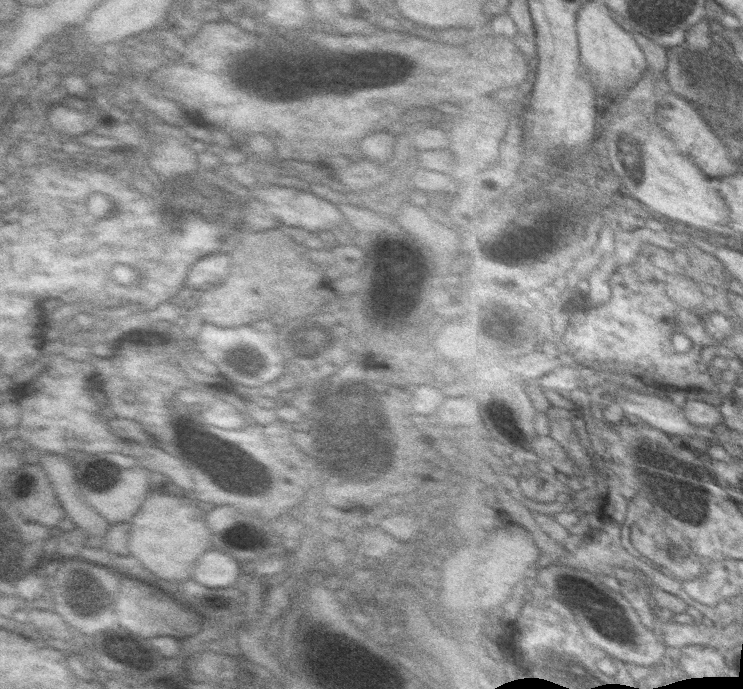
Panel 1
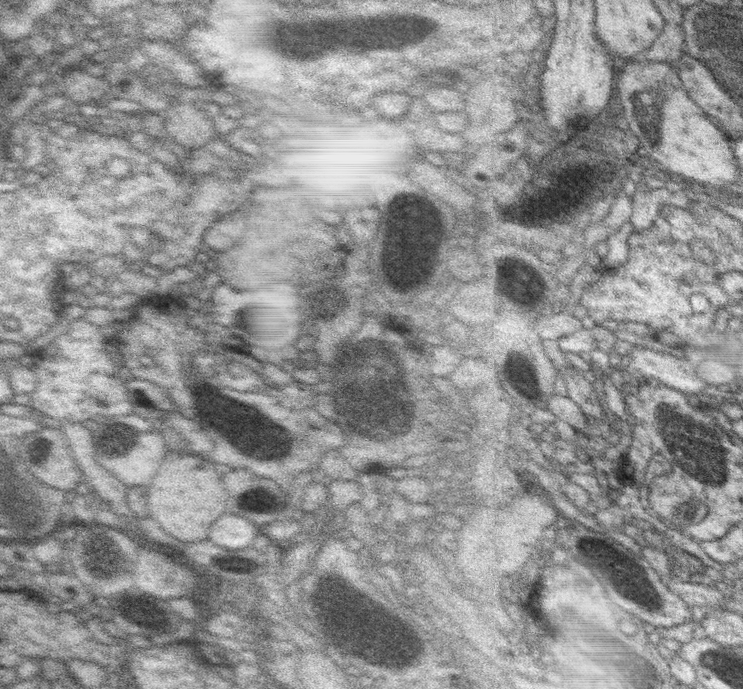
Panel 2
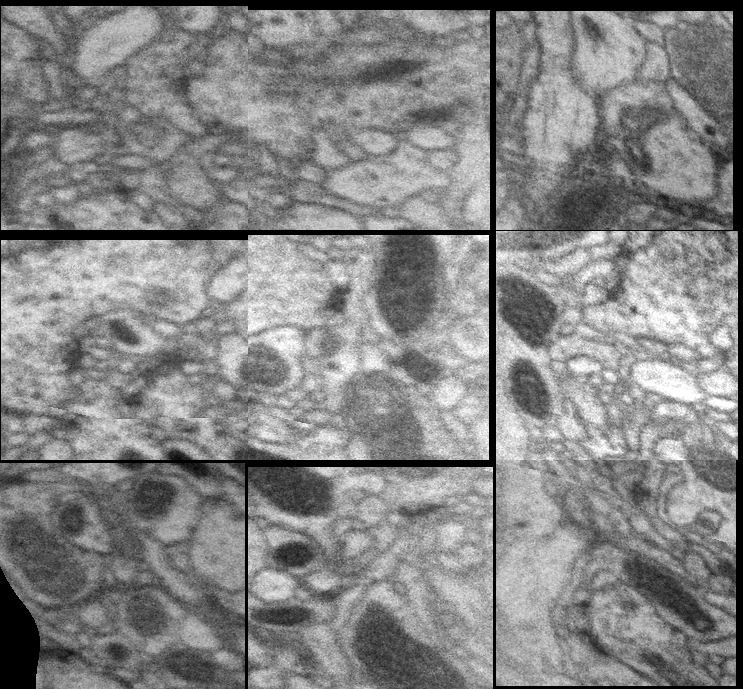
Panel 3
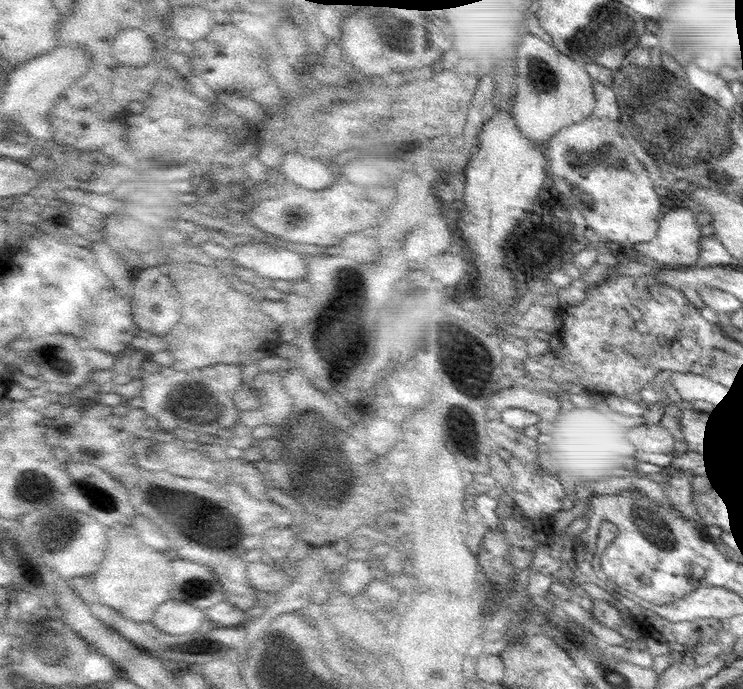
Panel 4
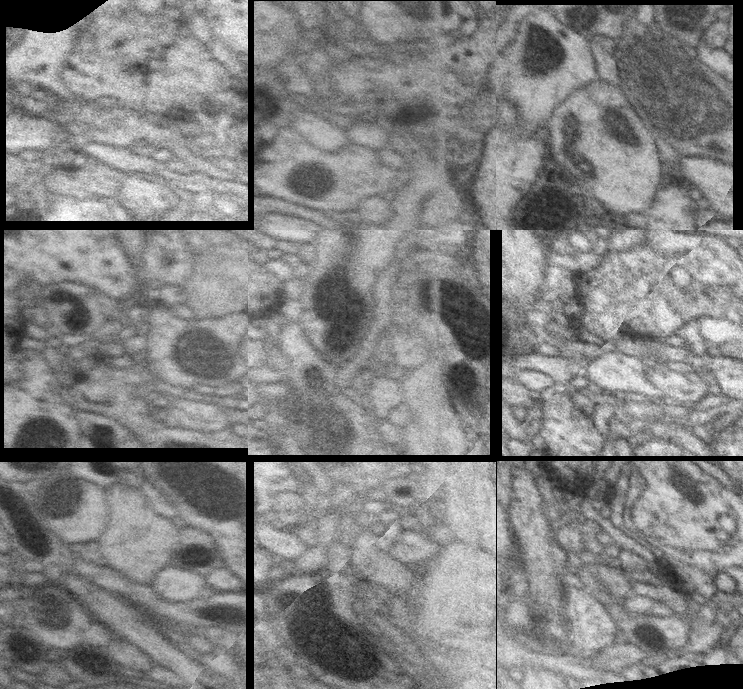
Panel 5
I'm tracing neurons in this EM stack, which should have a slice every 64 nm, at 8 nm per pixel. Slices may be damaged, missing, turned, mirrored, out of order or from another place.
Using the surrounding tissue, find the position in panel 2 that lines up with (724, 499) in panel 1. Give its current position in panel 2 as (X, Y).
(742, 459)

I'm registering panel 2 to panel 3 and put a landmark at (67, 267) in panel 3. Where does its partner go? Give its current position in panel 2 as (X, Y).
(62, 203)

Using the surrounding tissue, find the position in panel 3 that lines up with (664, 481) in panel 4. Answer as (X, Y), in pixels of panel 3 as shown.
(731, 426)

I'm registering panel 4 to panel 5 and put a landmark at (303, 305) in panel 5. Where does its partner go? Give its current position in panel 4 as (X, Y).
(299, 346)

